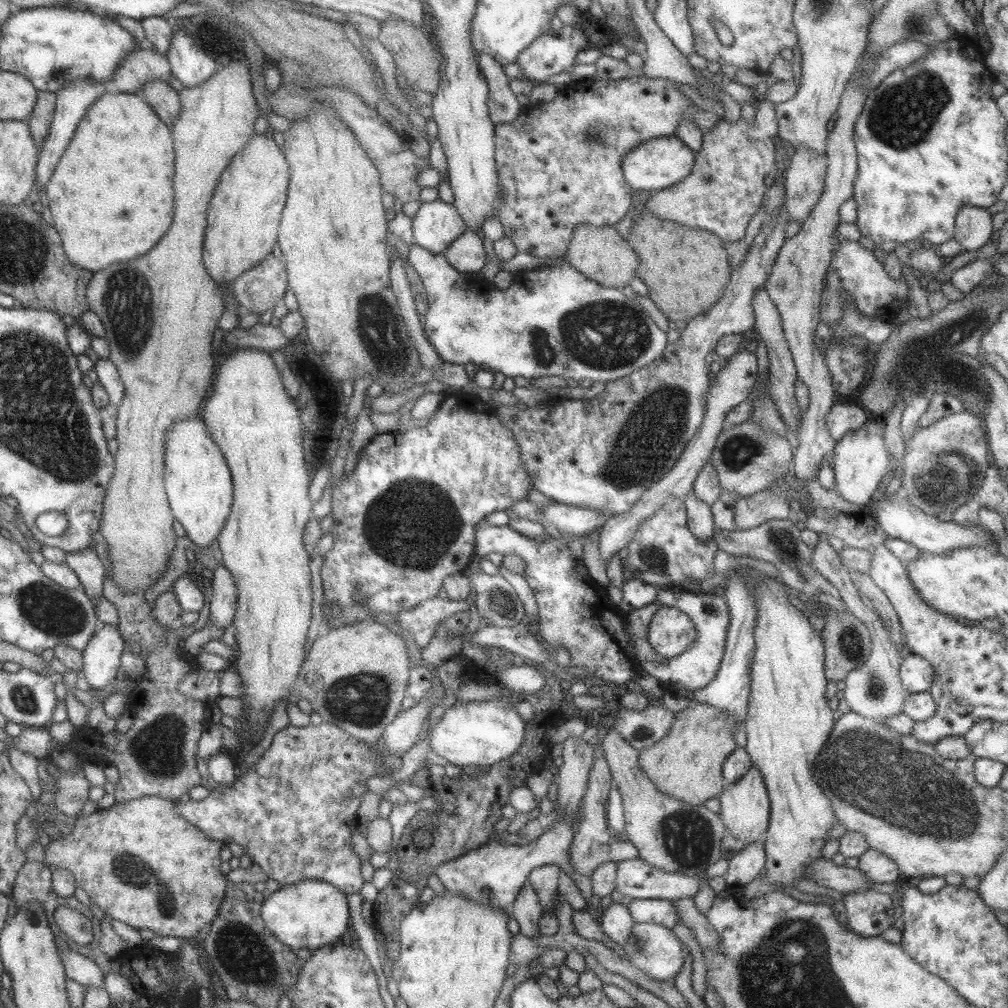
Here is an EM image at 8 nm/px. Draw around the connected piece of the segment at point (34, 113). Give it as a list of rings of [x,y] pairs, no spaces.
[[[36,92],[36,103],[31,109],[30,115],[25,119],[28,129],[37,148],[42,146],[42,142],[47,136],[47,131],[54,115],[56,94],[54,92]]]

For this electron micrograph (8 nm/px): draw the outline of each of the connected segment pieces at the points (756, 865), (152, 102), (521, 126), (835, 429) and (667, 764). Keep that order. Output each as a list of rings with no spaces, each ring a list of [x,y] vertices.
[[[757,840],[728,860],[728,867],[722,875],[728,887],[745,885],[763,873],[765,852],[761,841]]]
[[[150,80],[142,86],[140,94],[161,122],[171,127],[173,121],[179,116],[180,102],[177,92],[168,83],[160,80]]]
[[[637,74],[618,81],[595,78],[571,81],[564,87],[559,88],[556,96],[551,101],[540,103],[540,105],[531,105],[529,112],[520,112],[511,122],[494,125],[494,163],[498,176],[498,186],[500,186],[500,193],[498,194],[500,203],[496,208],[496,219],[500,222],[501,227],[503,227],[503,235],[511,240],[511,243],[519,253],[526,253],[541,259],[549,257],[551,260],[557,260],[564,258],[568,251],[573,230],[577,226],[613,227],[615,223],[625,216],[625,212],[627,212],[627,208],[631,204],[632,188],[623,178],[620,167],[622,156],[625,156],[627,152],[633,150],[635,146],[643,141],[674,135],[682,116],[688,116],[696,124],[702,135],[713,130],[715,125],[721,120],[711,111],[696,108],[693,101],[687,95],[684,95],[671,80],[666,78],[649,78],[643,74]]]
[[[835,402],[825,413],[824,421],[831,438],[838,441],[846,432],[861,428],[870,418],[865,410],[855,405]]]
[[[692,701],[683,716],[674,716],[665,737],[638,752],[639,769],[659,792],[691,806],[699,806],[709,798],[717,798],[725,788],[722,766],[727,756],[737,749],[733,734],[735,727],[741,729],[741,725],[727,712]]]

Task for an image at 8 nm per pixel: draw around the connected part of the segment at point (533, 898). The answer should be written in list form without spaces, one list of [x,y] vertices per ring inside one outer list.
[[[527,879],[509,908],[509,916],[518,922],[518,932],[528,937],[538,937],[538,920],[542,915],[542,906],[539,904],[537,895]]]

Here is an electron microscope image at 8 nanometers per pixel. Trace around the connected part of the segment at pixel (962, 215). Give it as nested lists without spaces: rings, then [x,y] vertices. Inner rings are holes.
[[[961,207],[954,216],[953,239],[964,251],[975,251],[987,244],[992,234],[991,216],[985,208]]]

